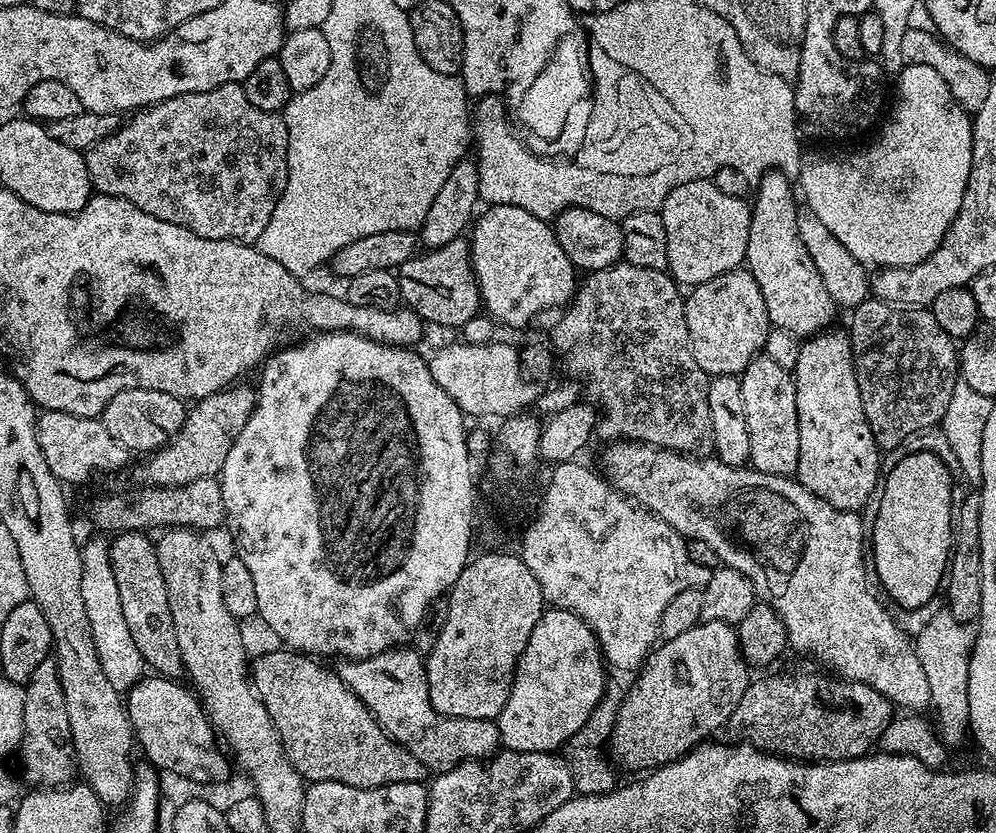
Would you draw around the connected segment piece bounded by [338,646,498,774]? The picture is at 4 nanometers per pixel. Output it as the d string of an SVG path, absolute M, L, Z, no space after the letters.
M412 646L392 648L388 652L376 654L365 660L344 660L338 668L340 681L350 689L372 712L384 733L397 744L401 744L414 758L424 764L425 769L439 774L465 764L467 760L487 761L498 751L498 724L496 720L478 718L454 718L443 716L434 710L428 693L428 669L421 655Z

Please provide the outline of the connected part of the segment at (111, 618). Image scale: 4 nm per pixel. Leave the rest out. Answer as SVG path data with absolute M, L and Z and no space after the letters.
M94 534L88 543L81 547L82 568L82 602L90 621L91 637L94 638L95 649L98 650L99 662L103 673L109 679L116 692L127 693L133 685L140 682L146 670L144 659L138 653L134 638L127 629L126 618L122 613L122 602L119 601L118 582L115 581L111 545L109 539L102 534Z

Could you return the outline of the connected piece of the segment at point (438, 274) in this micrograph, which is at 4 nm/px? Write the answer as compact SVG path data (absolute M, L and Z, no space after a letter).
M461 238L454 242L446 242L446 246L433 248L423 254L414 255L405 264L400 265L396 278L400 287L400 299L412 311L417 312L421 320L459 330L463 324L470 322L470 318L478 315L482 308L480 283L477 282L476 272L472 268L472 250L469 241Z

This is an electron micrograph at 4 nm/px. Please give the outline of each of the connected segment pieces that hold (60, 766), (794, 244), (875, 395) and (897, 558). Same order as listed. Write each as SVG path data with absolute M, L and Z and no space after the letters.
M49 658L30 674L24 689L24 737L20 739L18 757L24 780L33 789L63 788L73 783L78 772L76 753L72 750L70 718L66 714L66 698L58 678L55 659Z
M769 170L759 177L757 184L760 185L754 188L756 204L754 200L751 205L747 271L752 273L754 282L758 282L758 290L762 290L769 325L797 338L811 338L827 329L824 327L838 312L838 306L830 298L830 290L826 290L826 282L822 282L822 274L818 274L810 258L810 250L802 246L793 181L781 172Z
M875 298L863 300L859 306L851 309L852 325L846 329L846 335L852 341L852 357L856 367L856 377L858 378L858 390L862 398L862 410L866 414L866 422L870 422L870 430L876 435L876 442L881 449L900 448L903 440L908 440L911 436L919 437L929 430L935 429L941 423L946 414L946 406L950 406L950 394L954 394L954 386L958 383L958 344L951 336L938 326L938 318L934 318L931 307L928 306L897 306L887 304Z
M917 451L904 454L898 466L883 477L882 491L879 493L880 505L876 508L876 517L872 524L870 520L870 560L874 565L875 579L877 576L881 586L888 591L887 599L892 599L904 608L920 608L935 598L939 588L941 591L946 580L954 539L954 477L948 471L943 457L931 451Z

